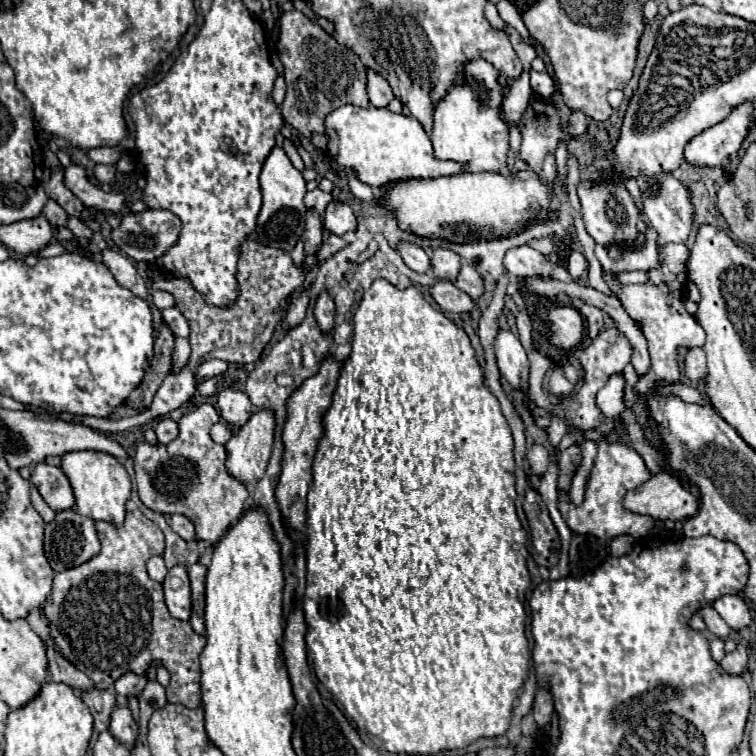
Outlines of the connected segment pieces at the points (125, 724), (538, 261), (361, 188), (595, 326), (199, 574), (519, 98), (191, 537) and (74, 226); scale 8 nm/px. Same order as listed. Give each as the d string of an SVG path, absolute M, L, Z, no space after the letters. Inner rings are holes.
M124 700L116 702L110 718L112 718L112 720L110 720L110 732L112 732L122 744L134 746L136 736L138 736L138 726L136 726L136 722L132 720L132 712L130 712L130 708L128 708L128 704L126 704Z
M518 246L518 248L510 248L506 254L504 254L504 268L518 276L518 278L528 278L528 276L534 276L534 274L542 274L542 276L550 276L550 278L556 278L556 280L564 280L564 282L572 283L576 282L580 286L587 286L587 280L575 280L568 270L560 264L552 266L544 260L544 256L540 252L536 252L534 248L530 246Z
M354 174L348 176L348 186L350 186L350 192L352 192L358 200L364 200L364 202L372 202L372 200L374 200L372 188L370 188L368 184L362 184Z
M584 304L584 306L580 306L580 314L582 314L584 322L586 322L588 336L596 338L598 332L604 328L604 314L602 314L602 310L598 310L595 306Z
M196 562L188 566L188 576L192 584L192 618L190 624L196 634L204 634L204 584L206 584L206 566Z
M524 72L510 88L510 94L508 98L504 100L504 106L506 106L506 114L508 118L512 120L512 124L516 124L516 120L522 118L522 112L524 108L528 106L528 98L532 94L532 86L530 86L530 74Z
M174 514L174 516L170 518L170 526L172 526L172 530L174 530L180 538L184 538L186 542L194 542L194 540L198 540L198 538L196 538L196 532L194 532L194 526L192 526L192 522L190 522L186 516Z
M70 216L70 220L68 220L68 228L76 234L76 236L84 236L84 238L90 238L92 236L92 230L88 230L78 218L74 218L74 216Z

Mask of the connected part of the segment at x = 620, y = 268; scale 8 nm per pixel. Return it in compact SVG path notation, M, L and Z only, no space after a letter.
M646 220L646 242L640 250L628 250L624 252L622 260L610 260L608 254L606 254L606 248L596 244L594 248L594 254L596 258L600 260L602 268L604 270L610 270L610 272L626 272L626 270L650 270L650 268L656 268L658 266L658 250L656 250L656 230L650 226L650 222Z

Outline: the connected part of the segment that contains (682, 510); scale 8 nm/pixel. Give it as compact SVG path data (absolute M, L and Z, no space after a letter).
M660 472L648 482L624 496L624 508L634 514L652 516L654 520L686 520L696 514L696 498L680 484L678 478Z

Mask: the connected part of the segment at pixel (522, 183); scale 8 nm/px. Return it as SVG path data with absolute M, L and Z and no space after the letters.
M522 170L518 174L508 174L508 176L490 174L490 172L482 172L482 174L462 172L456 176L442 176L434 180L398 182L398 184L388 186L388 196L382 198L380 202L384 202L394 212L400 228L404 230L412 230L414 234L426 236L426 238L468 242L468 240L478 240L478 238L494 238L494 236L510 234L510 232L516 232L532 216L548 216L550 198L552 198L552 192L548 184L532 170Z

